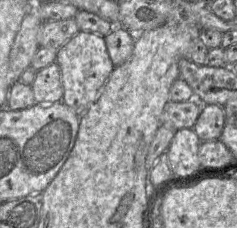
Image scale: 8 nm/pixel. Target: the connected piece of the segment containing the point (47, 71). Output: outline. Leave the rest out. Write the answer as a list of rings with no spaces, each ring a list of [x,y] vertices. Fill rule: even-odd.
[[[54,62],[40,69],[31,88],[35,104],[52,104],[62,101],[64,89],[59,65]]]

